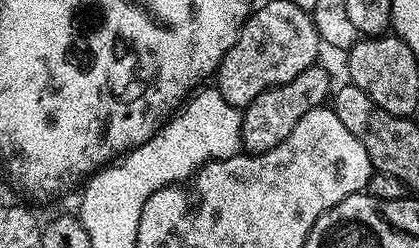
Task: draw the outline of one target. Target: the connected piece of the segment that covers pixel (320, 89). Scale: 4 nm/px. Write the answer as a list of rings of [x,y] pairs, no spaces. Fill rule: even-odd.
[[[319,64],[310,66],[293,80],[261,92],[257,99],[242,107],[241,140],[246,153],[264,154],[277,148],[277,144],[281,144],[281,140],[285,140],[285,136],[293,132],[297,120],[301,120],[306,112],[328,101],[333,85],[331,86],[328,72],[321,66]]]

